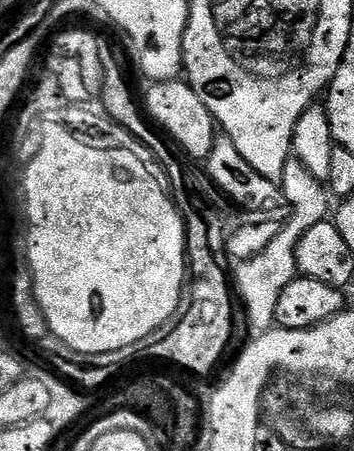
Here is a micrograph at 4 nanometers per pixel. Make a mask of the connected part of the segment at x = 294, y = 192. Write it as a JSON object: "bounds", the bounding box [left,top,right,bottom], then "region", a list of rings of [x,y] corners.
{"bounds":[235,159,331,334],"region":[[[290,159],[286,163],[279,189],[293,207],[293,218],[278,232],[276,243],[266,247],[258,257],[247,259],[236,266],[235,293],[240,304],[241,301],[245,304],[245,317],[254,334],[266,333],[268,329],[274,328],[277,319],[275,307],[279,307],[279,295],[283,295],[283,287],[287,287],[287,283],[296,281],[299,276],[293,248],[308,229],[315,227],[315,223],[326,220],[328,213],[325,212],[329,209],[329,201],[331,202],[326,186],[317,181],[315,175],[311,175],[311,171],[307,171],[307,167],[303,167],[303,163],[296,159]]]}

